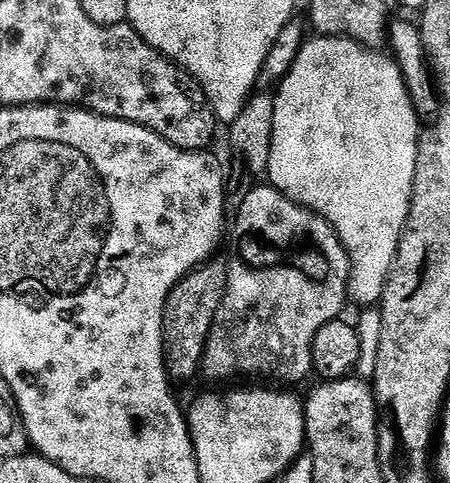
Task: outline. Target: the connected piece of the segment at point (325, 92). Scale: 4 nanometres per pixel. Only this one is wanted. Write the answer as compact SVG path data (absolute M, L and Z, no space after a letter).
M328 39L306 40L299 47L294 65L286 75L274 103L274 123L271 130L271 144L268 147L268 162L266 175L263 178L268 192L279 195L283 200L290 201L292 205L300 205L301 208L325 222L341 240L341 246L347 251L347 255L353 260L353 286L349 296L350 310L357 311L362 307L381 307L385 304L387 287L391 283L391 275L395 271L395 263L399 263L399 255L403 251L403 243L407 243L407 235L411 235L411 227L417 217L417 187L421 181L423 168L422 150L417 143L417 137L409 126L402 102L399 100L397 86L394 77L387 67L383 67L381 58L376 52L360 49L357 43L334 43Z

